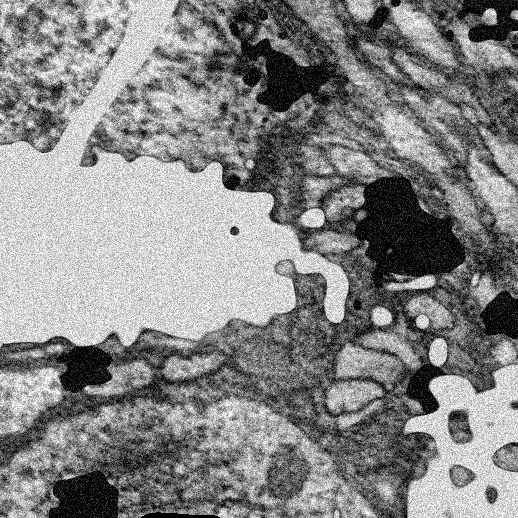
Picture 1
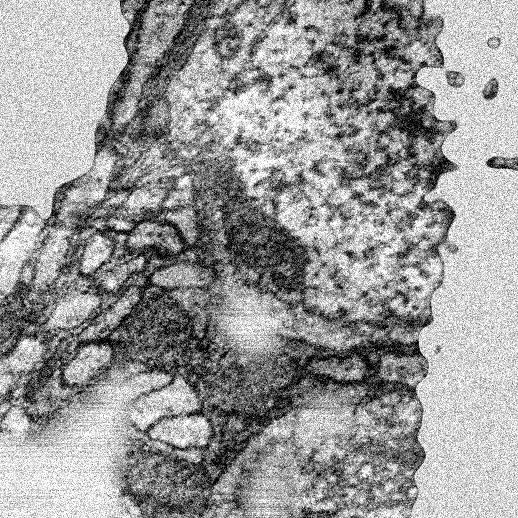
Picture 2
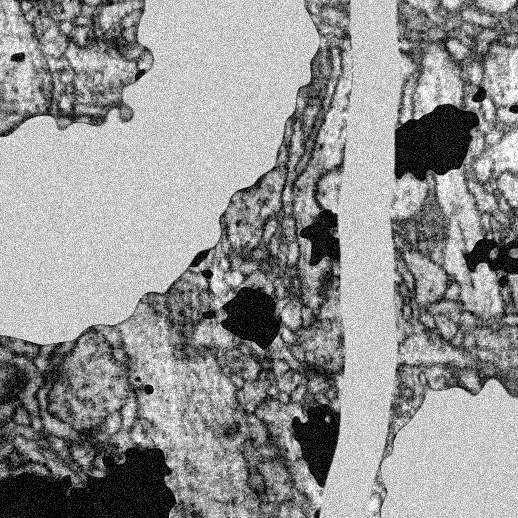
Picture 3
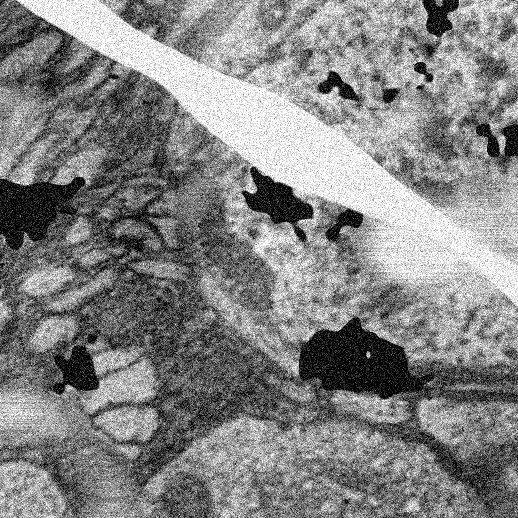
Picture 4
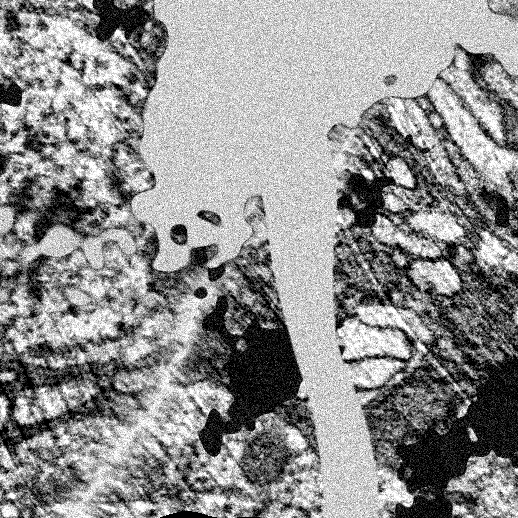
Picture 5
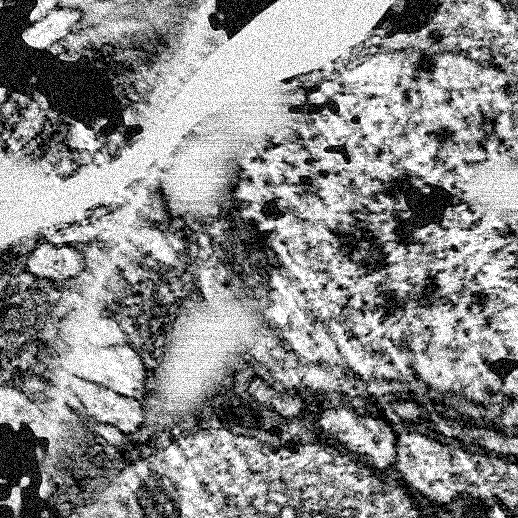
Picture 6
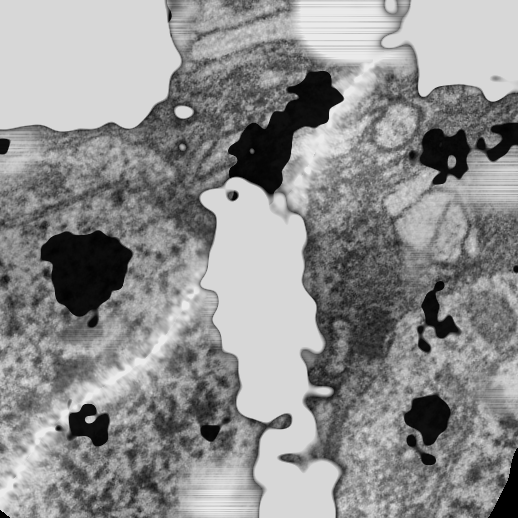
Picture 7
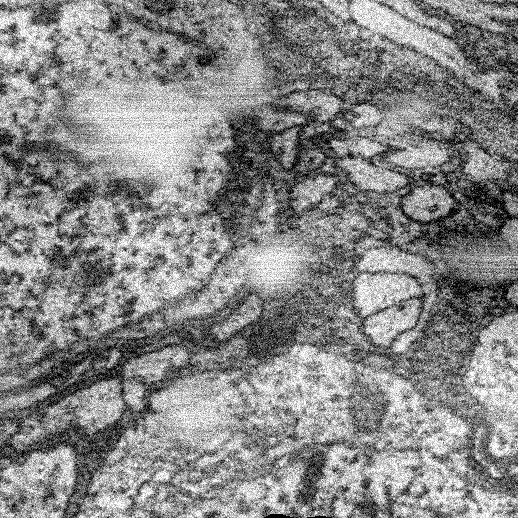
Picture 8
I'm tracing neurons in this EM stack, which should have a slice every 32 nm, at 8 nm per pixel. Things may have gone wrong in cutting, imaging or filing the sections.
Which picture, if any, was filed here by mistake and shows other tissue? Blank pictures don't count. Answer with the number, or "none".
3

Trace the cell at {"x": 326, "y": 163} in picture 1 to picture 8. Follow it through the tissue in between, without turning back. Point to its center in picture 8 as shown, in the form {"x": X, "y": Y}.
{"x": 270, "y": 120}

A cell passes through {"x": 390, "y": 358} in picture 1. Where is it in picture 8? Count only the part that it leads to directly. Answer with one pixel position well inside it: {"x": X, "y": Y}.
{"x": 371, "y": 293}

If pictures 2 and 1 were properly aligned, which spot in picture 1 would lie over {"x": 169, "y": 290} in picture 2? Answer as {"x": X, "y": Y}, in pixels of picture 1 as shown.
{"x": 341, "y": 255}

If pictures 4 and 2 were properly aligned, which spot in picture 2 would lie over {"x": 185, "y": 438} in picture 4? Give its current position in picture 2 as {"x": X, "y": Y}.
{"x": 241, "y": 438}

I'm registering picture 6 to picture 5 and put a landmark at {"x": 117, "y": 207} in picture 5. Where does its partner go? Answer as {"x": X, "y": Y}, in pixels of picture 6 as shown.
{"x": 304, "y": 221}

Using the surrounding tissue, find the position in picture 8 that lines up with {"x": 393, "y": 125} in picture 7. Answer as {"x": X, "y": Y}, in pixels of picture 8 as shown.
{"x": 431, "y": 202}

